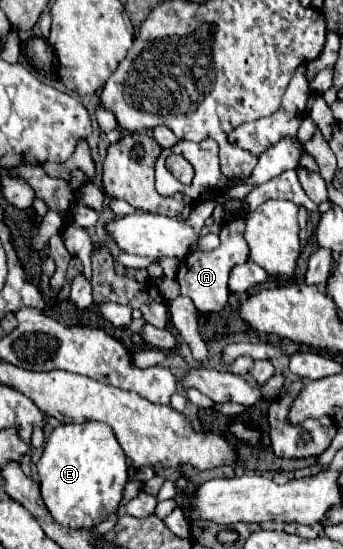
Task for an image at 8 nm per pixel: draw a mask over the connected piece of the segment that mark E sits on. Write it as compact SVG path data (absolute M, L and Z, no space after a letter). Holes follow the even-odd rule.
M105 422L61 424L51 430L45 452L37 462L41 496L51 516L67 528L97 526L105 514L115 512L127 484L127 456L113 428ZM73 512L83 516L69 516Z

